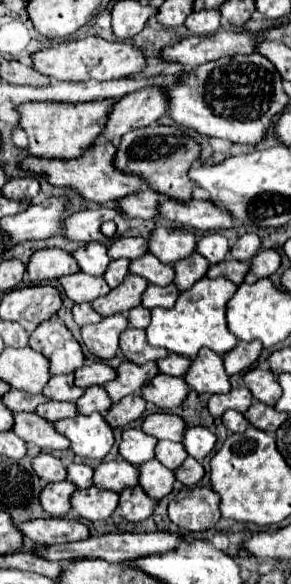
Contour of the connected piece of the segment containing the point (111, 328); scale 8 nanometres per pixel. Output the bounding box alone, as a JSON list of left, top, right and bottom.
[82,314,128,360]

